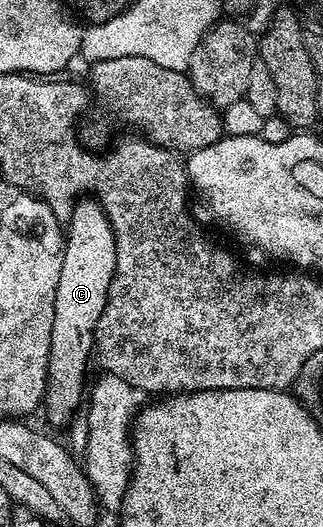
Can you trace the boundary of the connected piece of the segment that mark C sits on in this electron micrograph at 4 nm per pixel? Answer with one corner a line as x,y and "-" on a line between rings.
94,198
80,199
71,209
65,224
61,278
57,278
57,294
53,302
53,334
42,407
45,412
47,408
47,416
55,424
66,425
78,406
80,409
84,403
85,385
88,383
87,359
93,356
95,327
105,310
109,286
116,270
115,231
111,228
103,205

